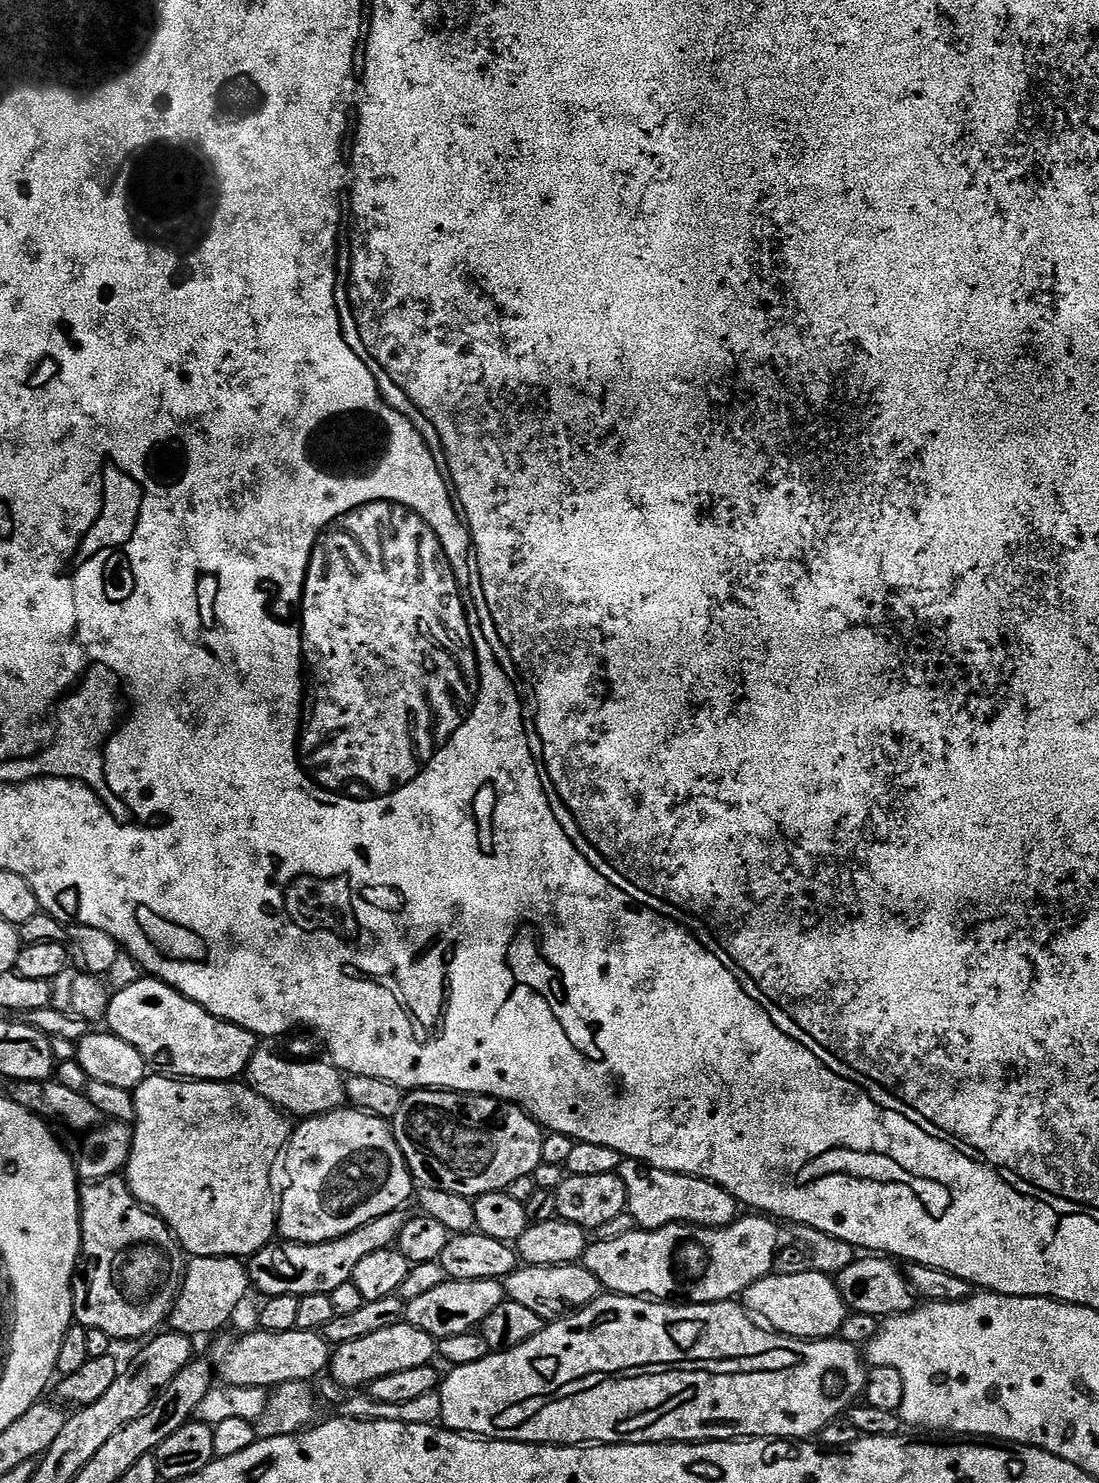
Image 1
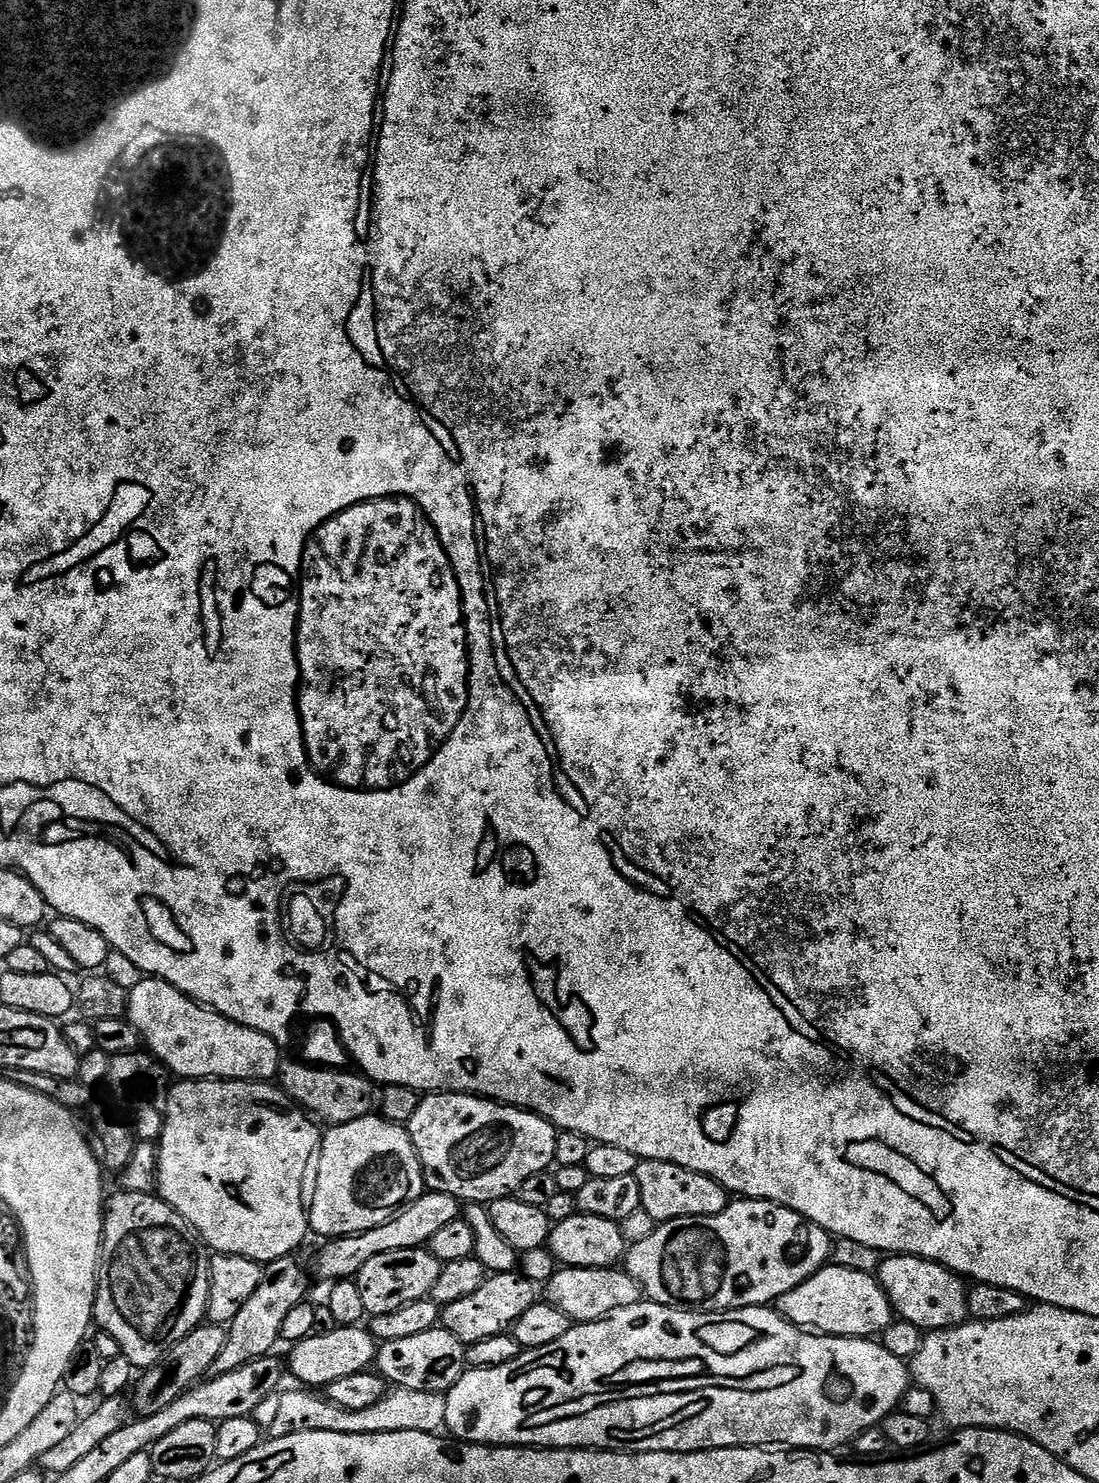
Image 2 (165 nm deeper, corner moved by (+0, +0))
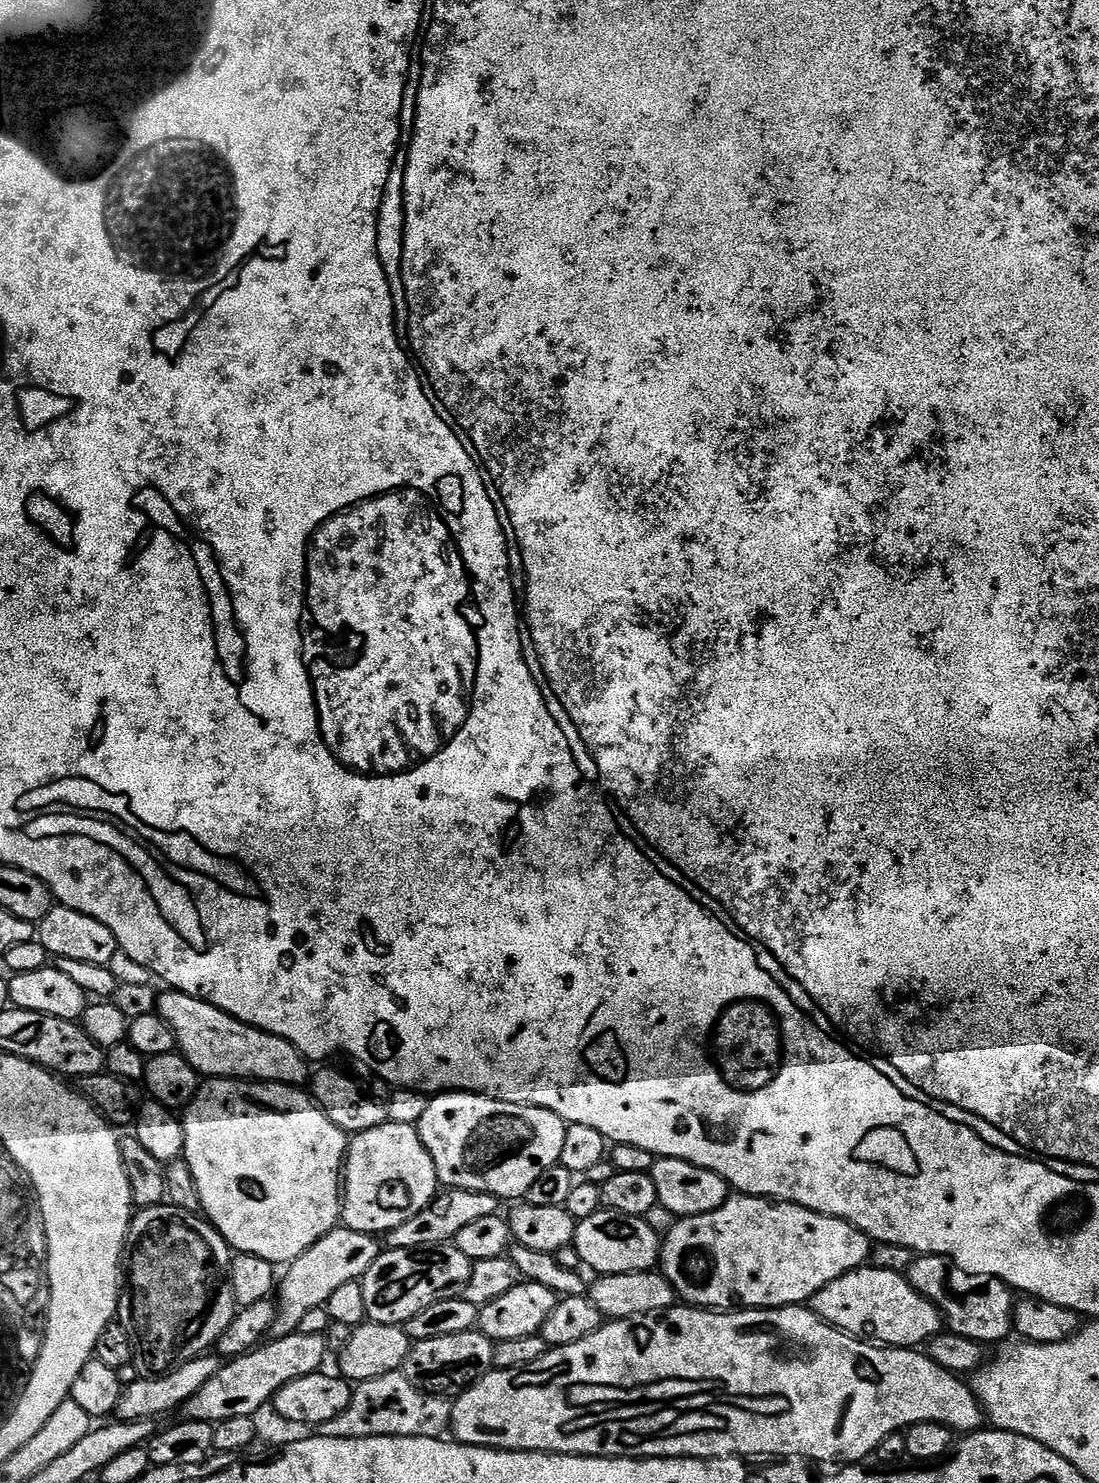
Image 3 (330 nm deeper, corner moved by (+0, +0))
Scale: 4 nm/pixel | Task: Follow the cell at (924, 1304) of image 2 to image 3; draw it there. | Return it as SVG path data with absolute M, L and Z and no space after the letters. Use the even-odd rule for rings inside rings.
M917 1255L906 1273L909 1282L922 1298L929 1300L940 1311L947 1331L962 1338L977 1340L991 1346L1013 1335L1013 1289L990 1274L970 1274L959 1268L949 1256Z

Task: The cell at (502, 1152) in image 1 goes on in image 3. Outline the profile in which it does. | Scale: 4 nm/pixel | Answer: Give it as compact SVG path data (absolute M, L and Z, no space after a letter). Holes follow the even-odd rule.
M459 1090L433 1095L418 1131L422 1146L426 1146L434 1162L436 1179L445 1189L485 1192L511 1202L527 1197L542 1170L560 1163L562 1142L566 1138L564 1119L550 1110Z

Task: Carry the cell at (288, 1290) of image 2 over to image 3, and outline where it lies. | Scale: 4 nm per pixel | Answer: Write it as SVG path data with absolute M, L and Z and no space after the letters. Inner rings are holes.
M343 1226L331 1228L310 1250L306 1250L298 1259L287 1265L288 1272L279 1277L278 1295L275 1297L276 1317L272 1323L271 1335L273 1337L289 1336L292 1332L300 1331L302 1317L310 1310L325 1307L334 1294L346 1282L363 1280L366 1270L374 1266L382 1251L375 1235L370 1232L350 1230ZM280 1292L280 1297L279 1296Z

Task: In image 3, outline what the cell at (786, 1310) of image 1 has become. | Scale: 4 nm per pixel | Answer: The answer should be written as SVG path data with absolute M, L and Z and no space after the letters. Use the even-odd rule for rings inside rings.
M871 1266L855 1268L822 1286L822 1290L812 1296L810 1308L819 1320L849 1336L889 1348L919 1349L942 1330L940 1311L914 1290L907 1275Z

